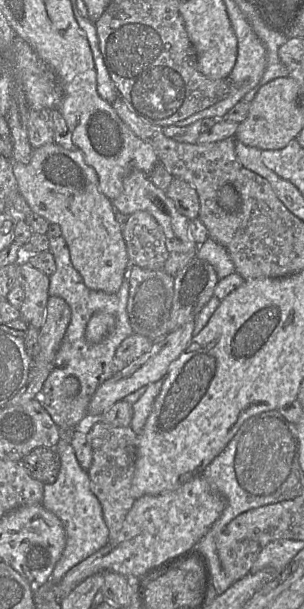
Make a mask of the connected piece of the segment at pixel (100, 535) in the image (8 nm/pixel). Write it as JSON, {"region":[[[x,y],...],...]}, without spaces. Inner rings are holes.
{"region":[[[62,434],[55,447],[60,458],[56,481],[44,485],[43,506],[61,521],[66,533],[66,546],[50,577],[52,584],[59,583],[74,566],[86,560],[109,542],[109,529],[103,516],[100,501],[93,493],[88,472],[80,466],[70,443],[70,435]]]}

